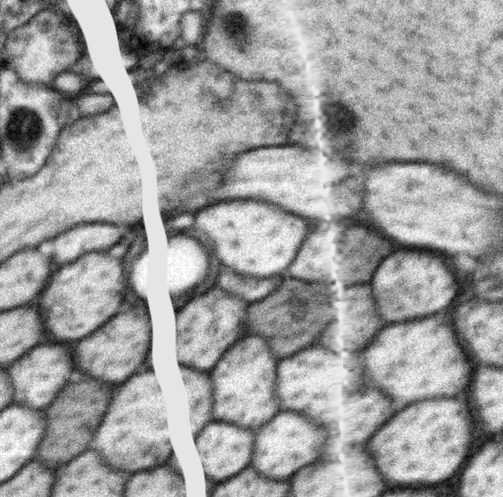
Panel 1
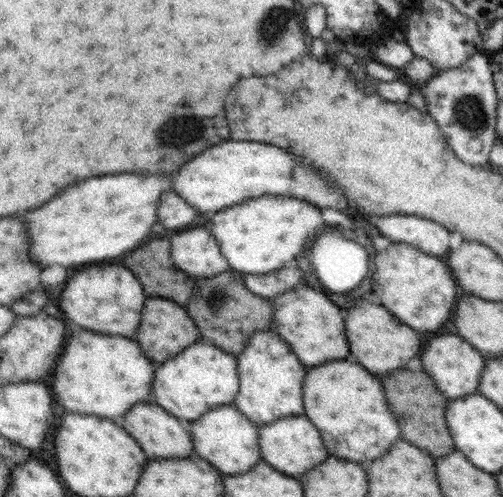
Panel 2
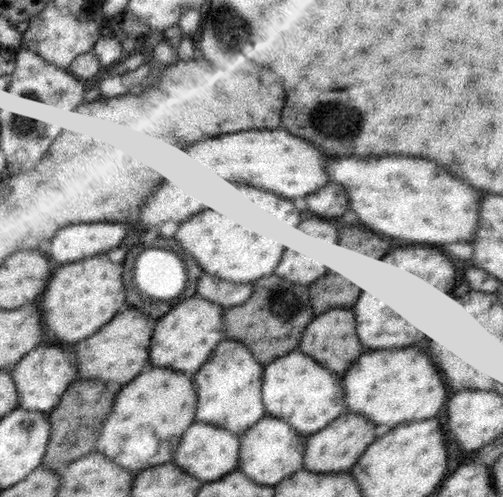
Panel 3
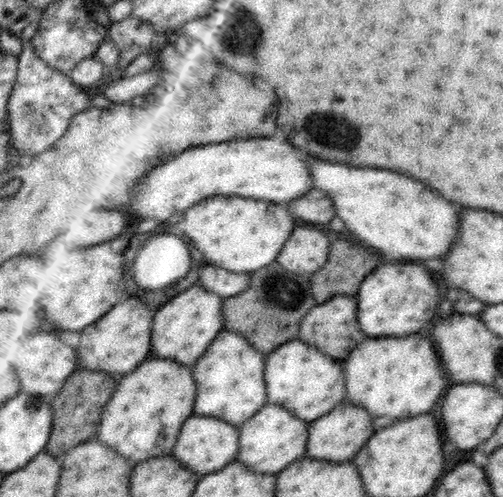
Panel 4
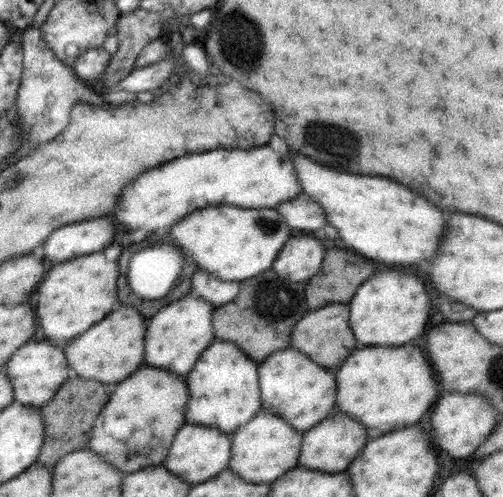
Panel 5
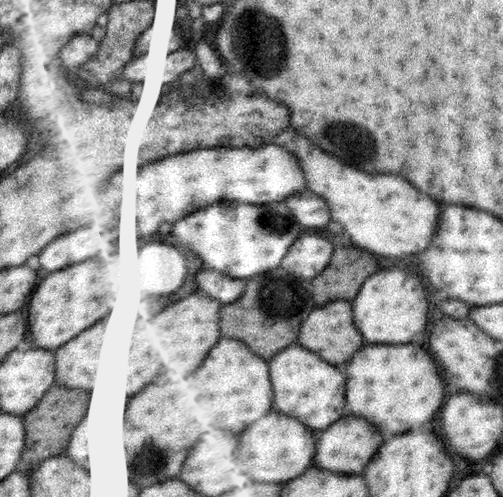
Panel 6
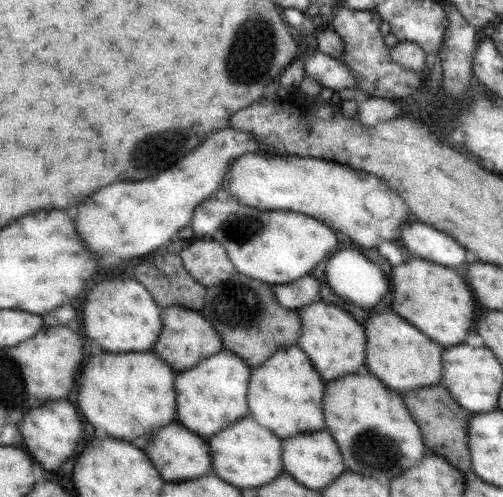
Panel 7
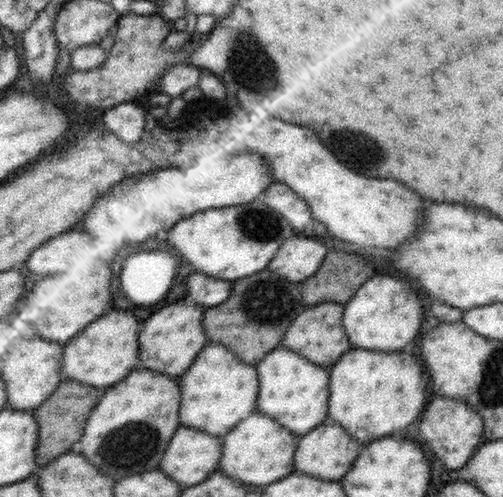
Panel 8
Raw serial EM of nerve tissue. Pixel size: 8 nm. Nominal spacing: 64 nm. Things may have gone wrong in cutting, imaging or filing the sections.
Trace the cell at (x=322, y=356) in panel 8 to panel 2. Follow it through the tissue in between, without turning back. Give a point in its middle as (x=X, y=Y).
(x=165, y=329)

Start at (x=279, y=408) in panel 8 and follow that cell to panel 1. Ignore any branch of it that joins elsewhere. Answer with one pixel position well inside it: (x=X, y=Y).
(x=311, y=380)

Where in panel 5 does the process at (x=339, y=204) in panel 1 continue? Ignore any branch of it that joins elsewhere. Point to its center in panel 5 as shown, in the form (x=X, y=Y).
(x=302, y=213)

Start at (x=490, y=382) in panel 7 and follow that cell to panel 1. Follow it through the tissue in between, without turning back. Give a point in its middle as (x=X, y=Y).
(x=39, y=376)

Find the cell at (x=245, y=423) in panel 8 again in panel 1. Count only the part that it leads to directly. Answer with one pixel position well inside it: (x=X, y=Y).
(x=288, y=441)

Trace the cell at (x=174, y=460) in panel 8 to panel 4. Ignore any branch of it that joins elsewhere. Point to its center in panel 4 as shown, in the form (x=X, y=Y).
(x=205, y=444)

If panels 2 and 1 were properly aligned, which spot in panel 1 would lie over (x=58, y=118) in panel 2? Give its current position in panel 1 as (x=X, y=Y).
(x=455, y=106)

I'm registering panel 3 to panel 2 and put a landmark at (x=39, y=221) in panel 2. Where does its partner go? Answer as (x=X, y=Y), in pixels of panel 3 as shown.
(x=477, y=200)

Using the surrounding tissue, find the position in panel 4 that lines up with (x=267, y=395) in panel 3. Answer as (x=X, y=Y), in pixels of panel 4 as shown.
(x=271, y=381)

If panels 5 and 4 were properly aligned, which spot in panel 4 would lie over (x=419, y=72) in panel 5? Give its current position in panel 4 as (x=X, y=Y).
(x=422, y=66)

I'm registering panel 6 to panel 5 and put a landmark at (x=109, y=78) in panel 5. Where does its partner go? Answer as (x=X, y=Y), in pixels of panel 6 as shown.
(x=96, y=69)

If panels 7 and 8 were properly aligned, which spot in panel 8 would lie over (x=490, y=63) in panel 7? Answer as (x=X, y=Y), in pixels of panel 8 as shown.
(x=6, y=69)

